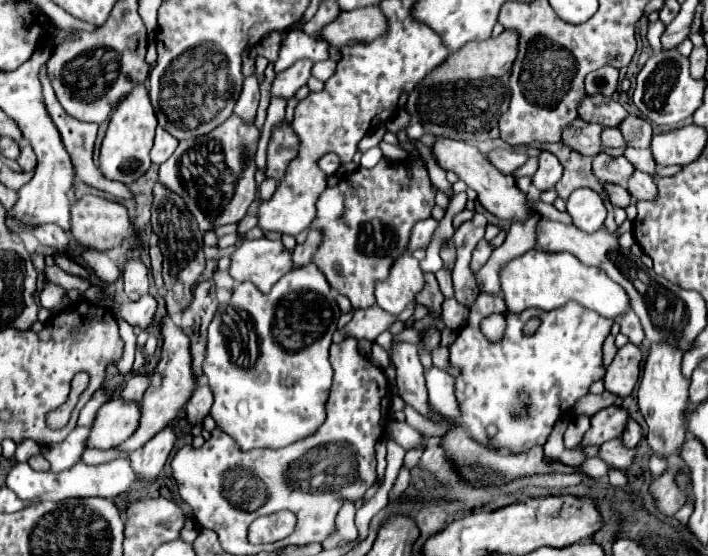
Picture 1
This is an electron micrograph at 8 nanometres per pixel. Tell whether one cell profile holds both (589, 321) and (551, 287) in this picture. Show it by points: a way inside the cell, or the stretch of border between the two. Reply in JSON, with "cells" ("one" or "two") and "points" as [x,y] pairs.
{"cells":"two","points":[[520,312],[533,308],[548,311],[554,310],[568,304],[570,301],[575,301],[589,310],[598,312],[605,318],[612,318],[614,320]]}

